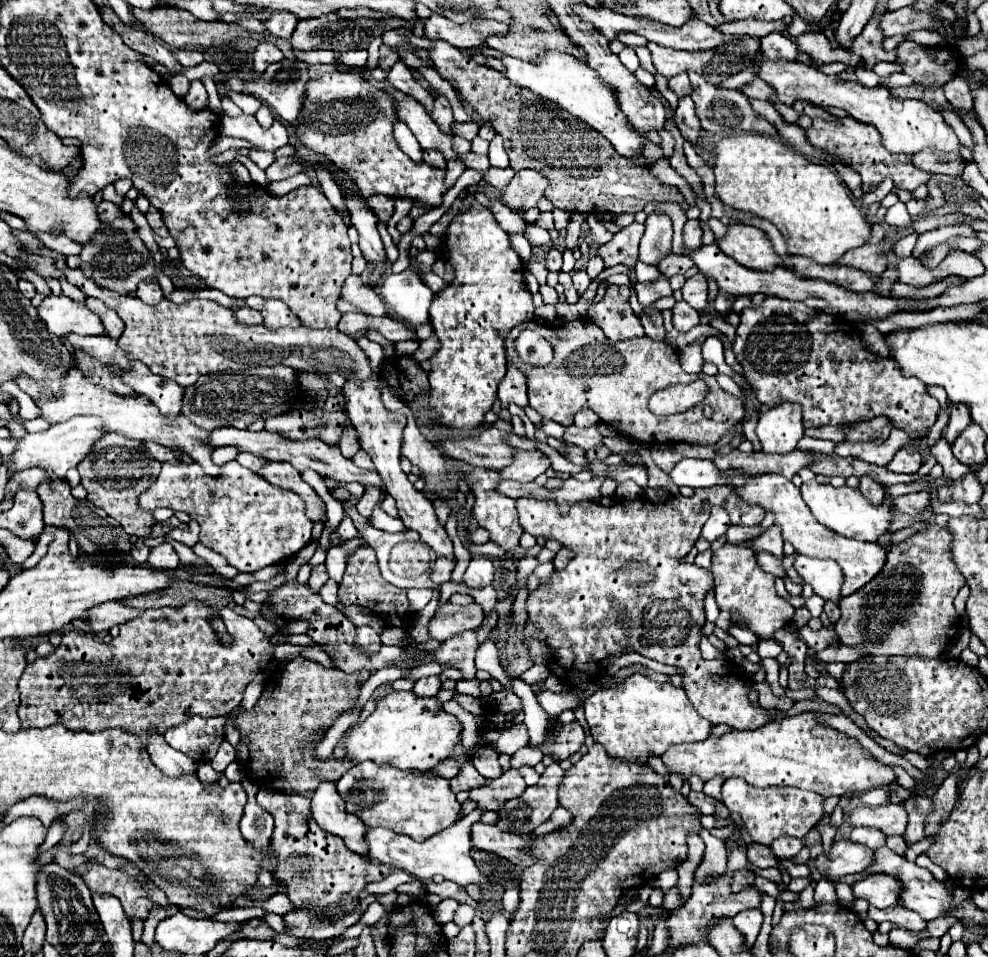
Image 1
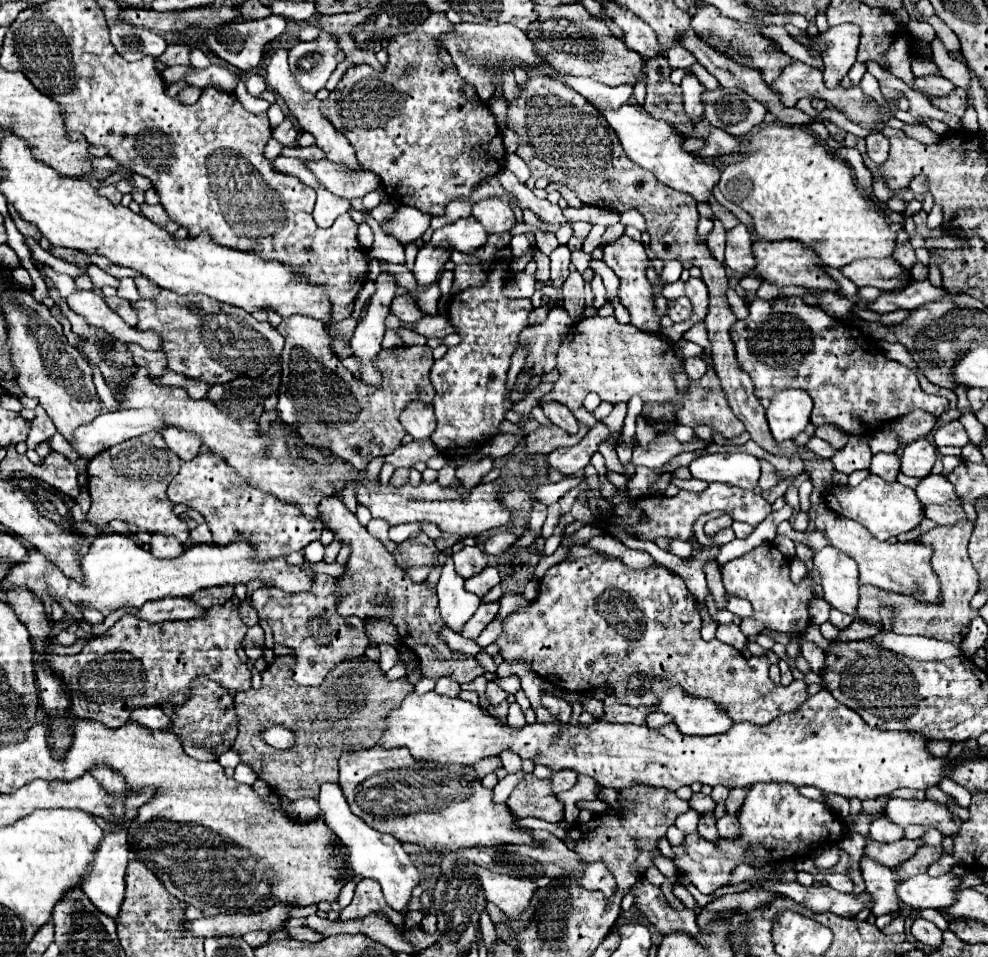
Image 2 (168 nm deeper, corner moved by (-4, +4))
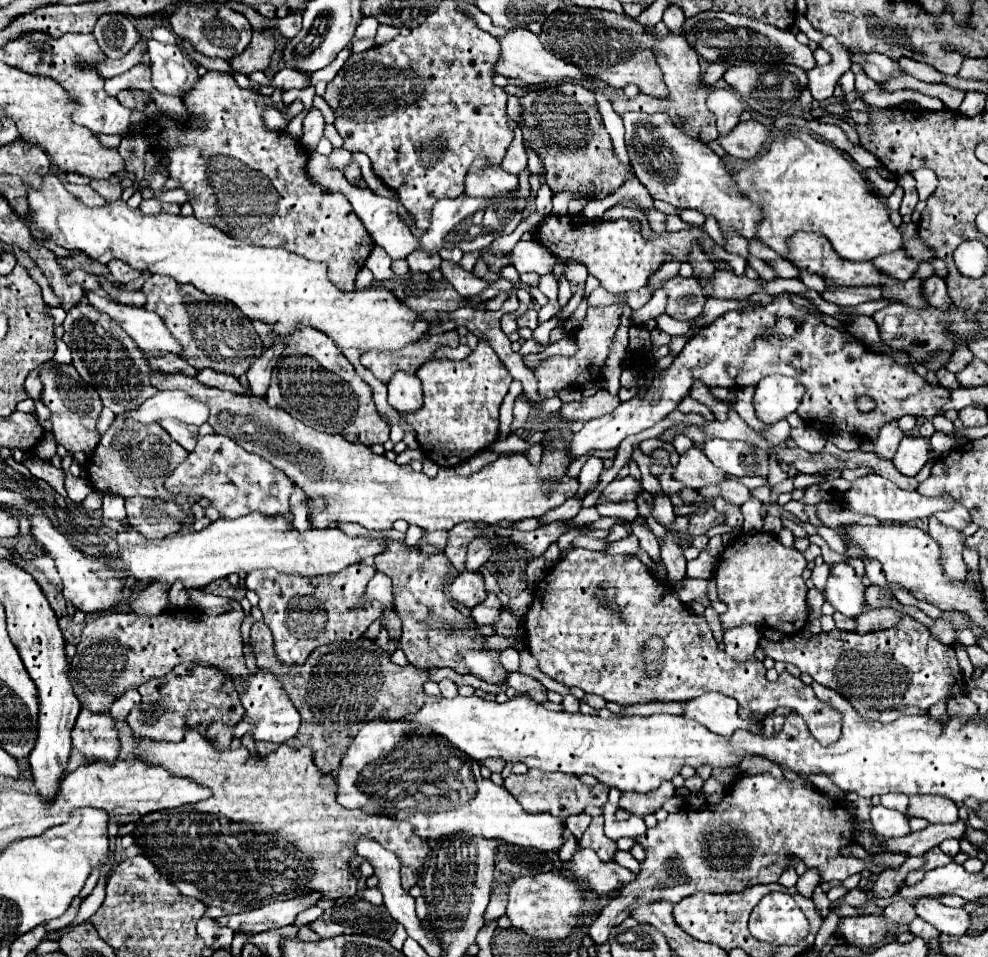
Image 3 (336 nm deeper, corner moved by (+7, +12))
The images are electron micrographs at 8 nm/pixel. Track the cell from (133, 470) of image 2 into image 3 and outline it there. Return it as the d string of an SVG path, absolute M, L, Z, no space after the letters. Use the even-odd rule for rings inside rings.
M115 420L109 430L101 436L101 442L93 456L87 458L87 474L91 486L101 494L121 494L127 496L157 496L167 476L187 458L187 452L171 440L167 430L159 424L139 424L133 420ZM153 480L153 482L143 482Z

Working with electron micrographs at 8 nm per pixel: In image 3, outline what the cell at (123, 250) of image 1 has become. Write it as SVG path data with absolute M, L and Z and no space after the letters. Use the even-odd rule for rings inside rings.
M111 176L109 180L93 180L91 188L95 192L99 192L107 202L115 202L117 198L121 198L121 194L125 190L121 186L121 180L123 180L123 176Z

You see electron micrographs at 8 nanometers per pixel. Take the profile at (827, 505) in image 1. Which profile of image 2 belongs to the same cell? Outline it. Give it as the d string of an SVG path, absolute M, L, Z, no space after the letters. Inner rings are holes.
M868 476L858 486L848 486L848 484L838 486L824 496L824 502L834 512L868 528L868 532L876 540L888 540L890 536L898 536L902 532L908 532L908 530L916 528L920 524L920 520L924 518L922 504L912 488L906 488L900 482L888 484L876 476Z

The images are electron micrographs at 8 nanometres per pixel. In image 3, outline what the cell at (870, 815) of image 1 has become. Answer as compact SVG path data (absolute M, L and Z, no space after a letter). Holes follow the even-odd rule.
M911 796L909 816L925 818L931 824L951 824L959 820L955 802L949 798L937 798L937 796Z

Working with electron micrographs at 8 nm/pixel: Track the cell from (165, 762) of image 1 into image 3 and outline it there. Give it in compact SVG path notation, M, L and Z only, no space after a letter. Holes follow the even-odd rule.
M131 688L129 692L125 692L125 694L121 694L117 700L113 700L113 704L111 704L109 712L113 714L113 718L115 718L115 720L125 720L125 716L129 714L129 710L131 710L133 706L137 706L139 702L141 702L139 692Z

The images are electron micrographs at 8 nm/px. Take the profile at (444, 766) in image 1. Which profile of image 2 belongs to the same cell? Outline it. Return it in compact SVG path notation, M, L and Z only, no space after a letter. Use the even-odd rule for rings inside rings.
M488 756L488 758L482 758L482 760L478 760L476 764L472 764L472 766L468 766L468 768L482 780L486 774L494 772L498 766L502 766L500 760L498 760L498 756Z

